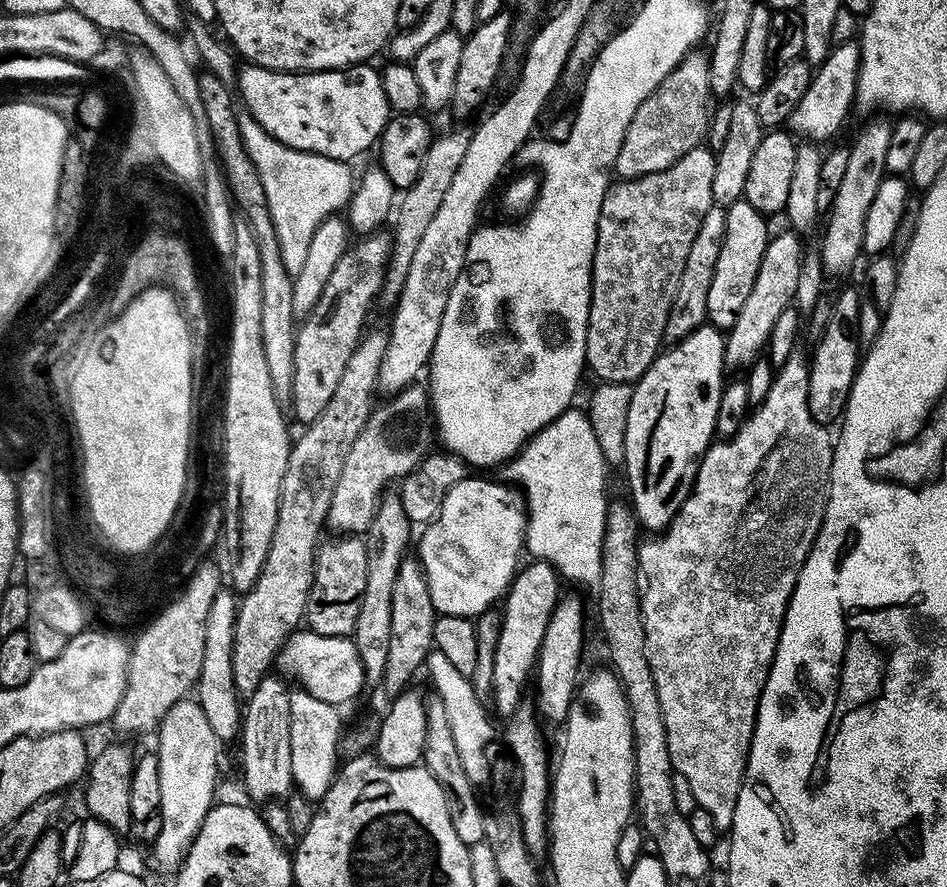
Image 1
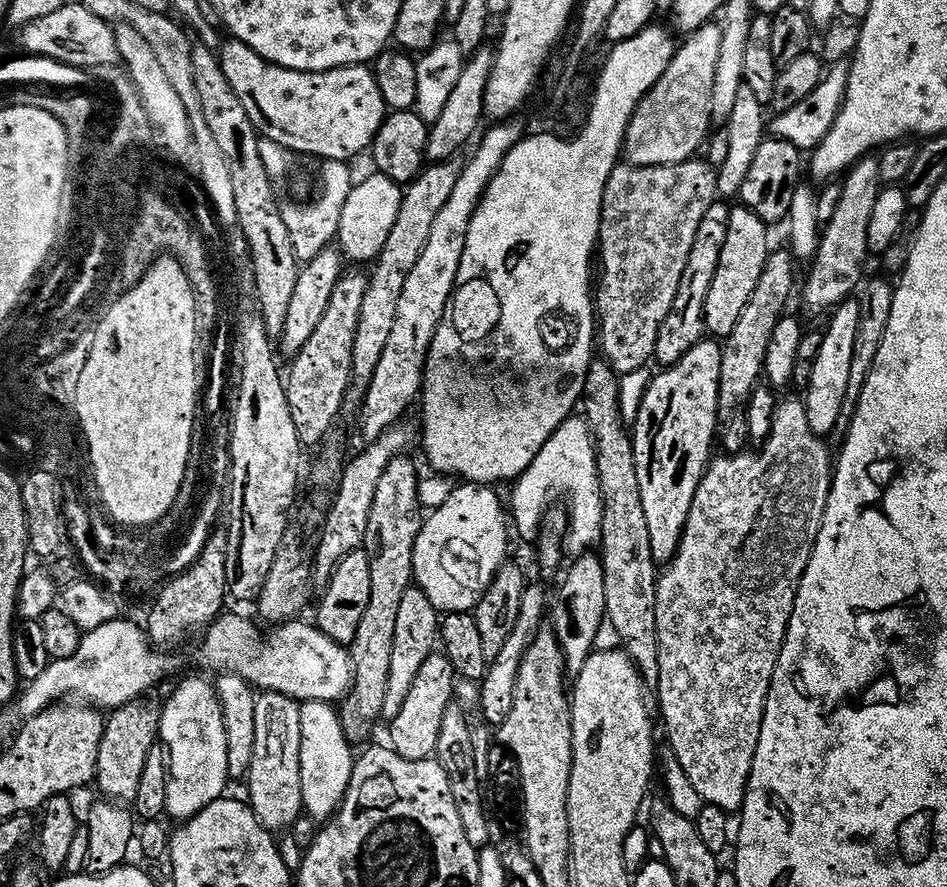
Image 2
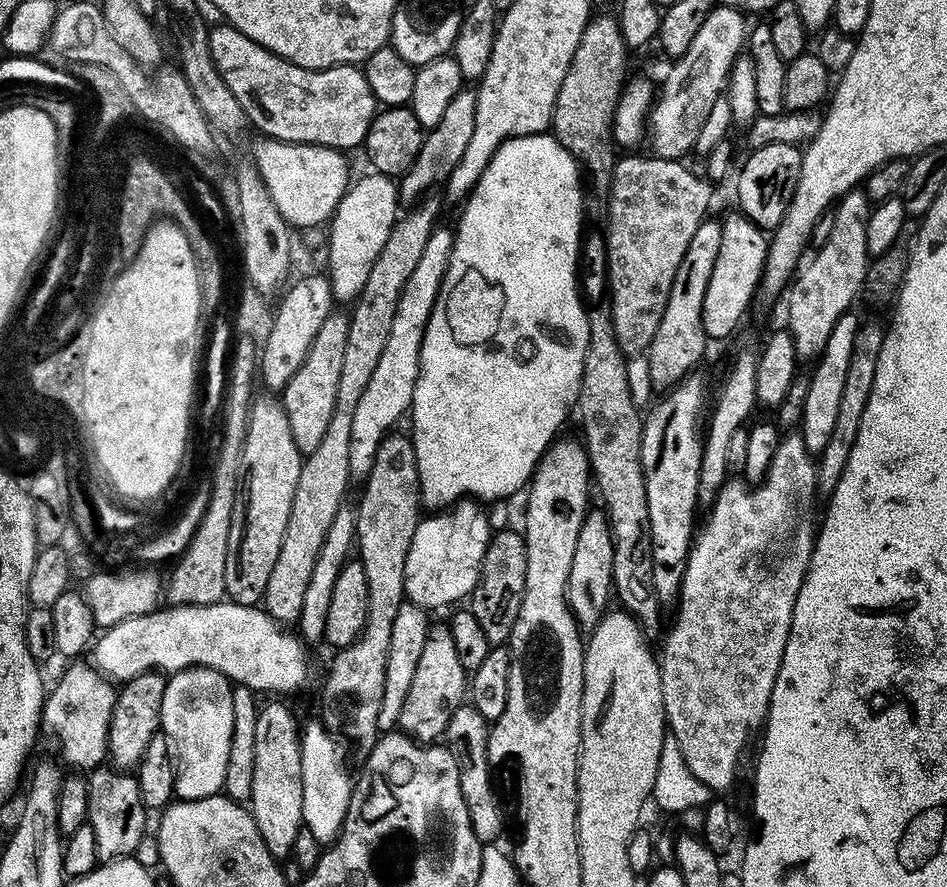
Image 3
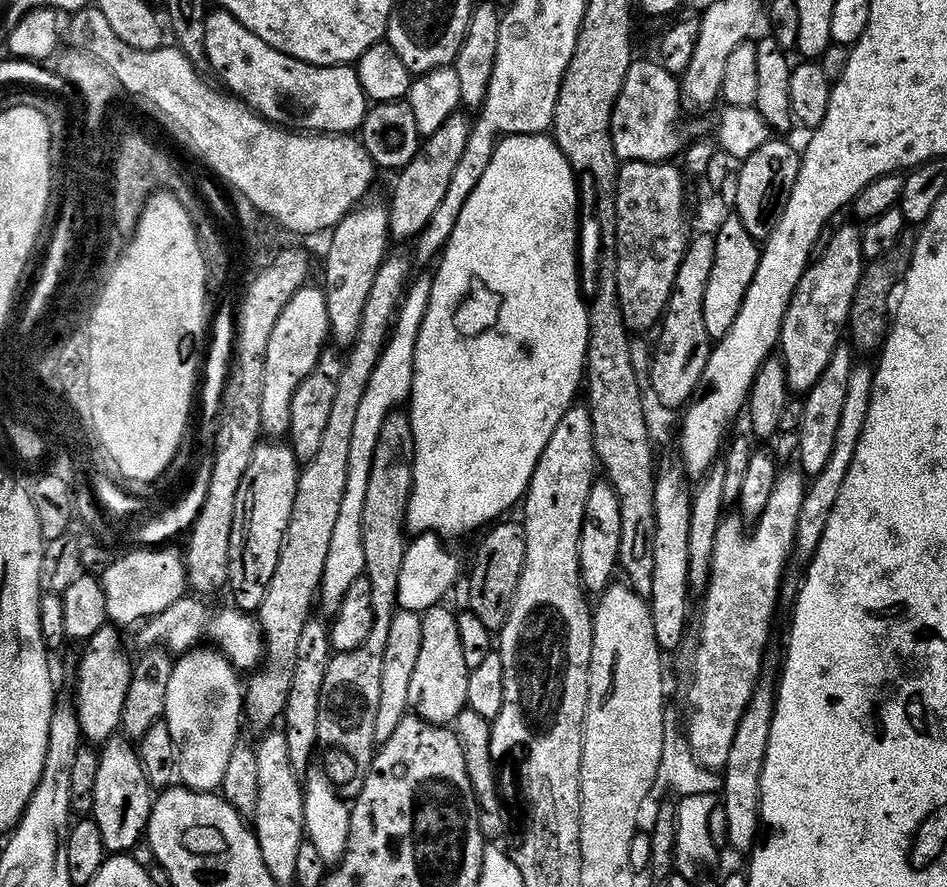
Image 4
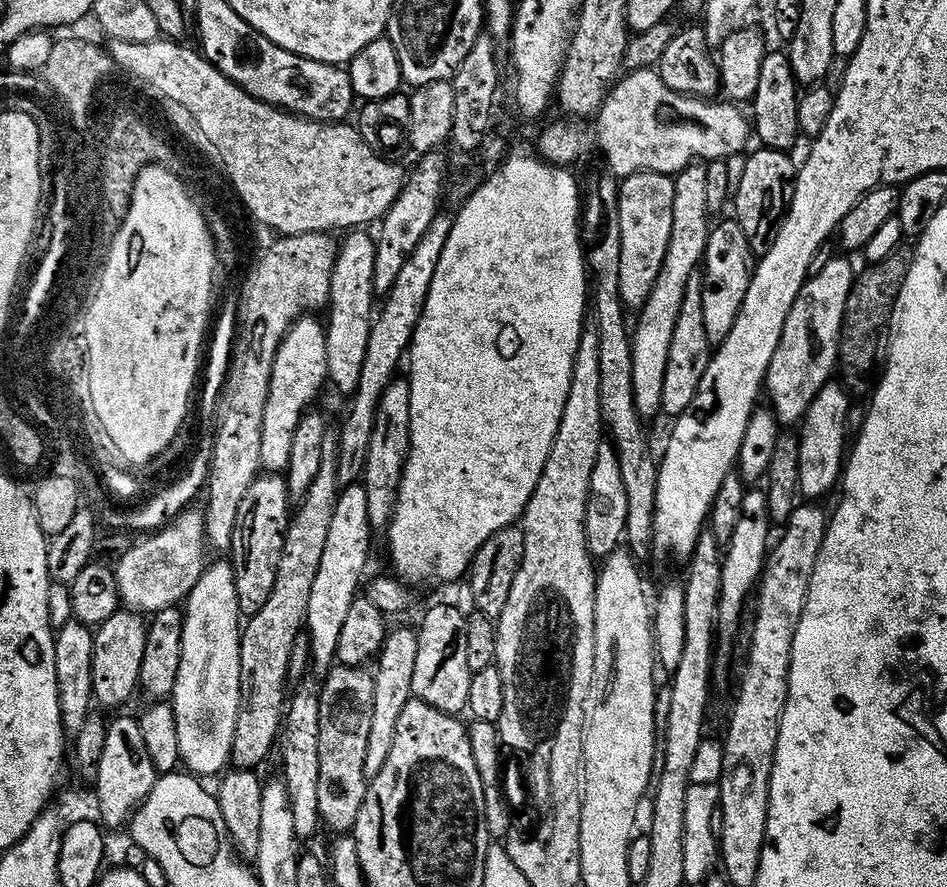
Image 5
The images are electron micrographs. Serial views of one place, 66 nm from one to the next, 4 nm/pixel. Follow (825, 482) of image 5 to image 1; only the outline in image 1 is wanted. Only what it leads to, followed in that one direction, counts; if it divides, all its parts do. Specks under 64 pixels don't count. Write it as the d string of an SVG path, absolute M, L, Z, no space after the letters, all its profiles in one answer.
M855 287L837 295L833 314L826 325L822 340L814 345L808 370L808 405L810 414L822 425L831 425L831 420L839 421L848 404L848 395L856 381L856 369L862 359L862 345L858 330L858 306L860 293Z

